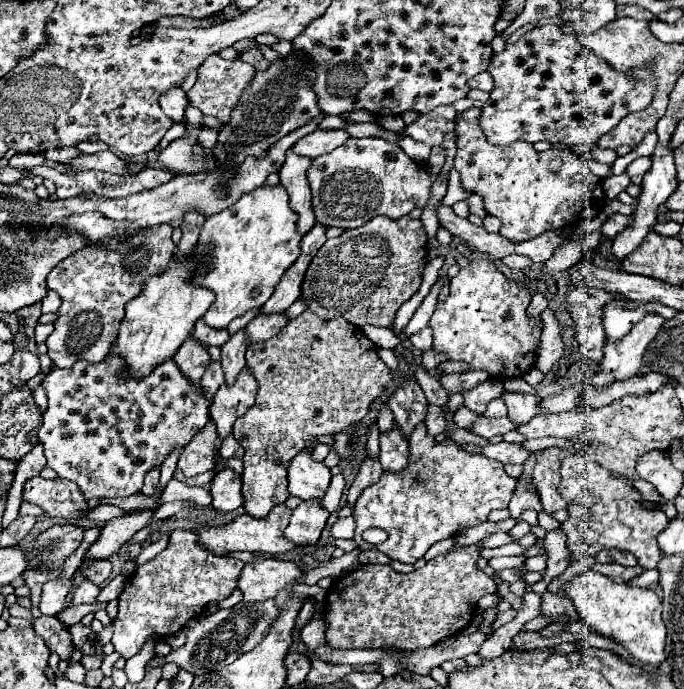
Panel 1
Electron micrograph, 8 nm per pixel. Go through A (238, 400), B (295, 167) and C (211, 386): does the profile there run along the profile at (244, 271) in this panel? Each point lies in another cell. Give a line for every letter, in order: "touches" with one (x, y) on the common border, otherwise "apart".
A: apart
B: touches (291, 208)
C: apart

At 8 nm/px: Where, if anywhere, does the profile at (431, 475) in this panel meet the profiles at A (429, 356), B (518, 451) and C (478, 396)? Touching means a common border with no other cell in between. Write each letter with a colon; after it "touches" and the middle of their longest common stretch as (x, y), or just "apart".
A: apart
B: touches (492, 459)
C: apart

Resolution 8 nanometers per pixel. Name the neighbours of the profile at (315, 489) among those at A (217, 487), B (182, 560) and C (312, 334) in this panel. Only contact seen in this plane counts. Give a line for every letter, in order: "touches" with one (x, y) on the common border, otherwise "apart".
A: apart
B: apart
C: touches (289, 464)

